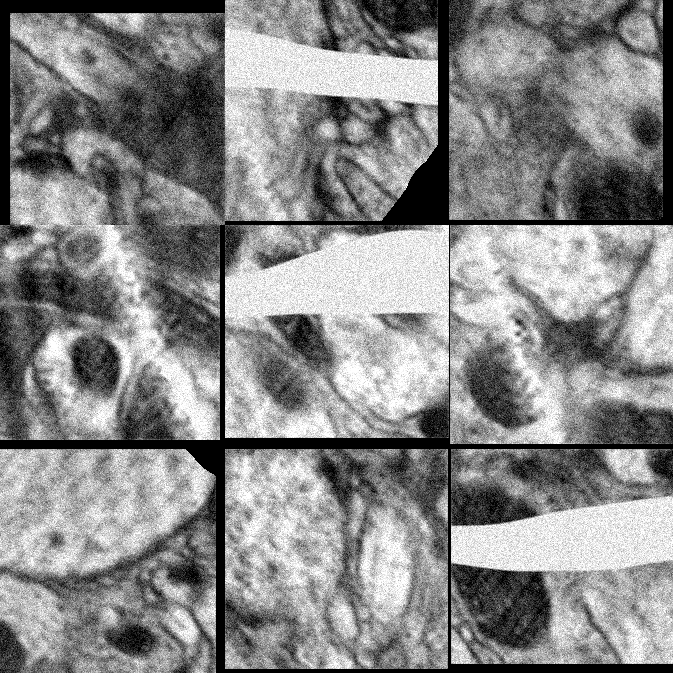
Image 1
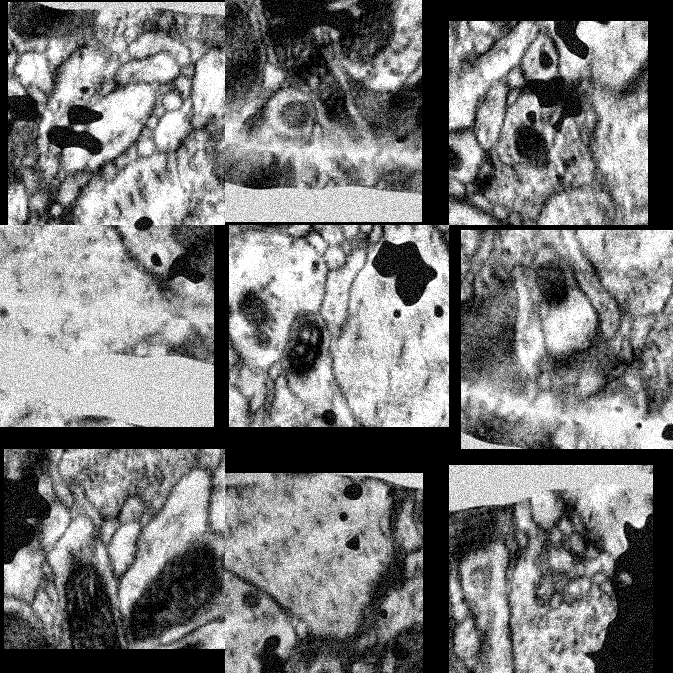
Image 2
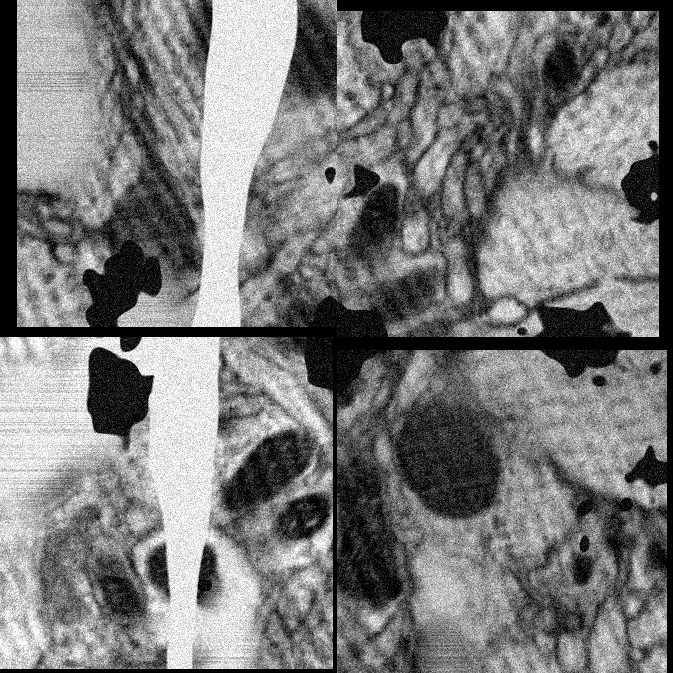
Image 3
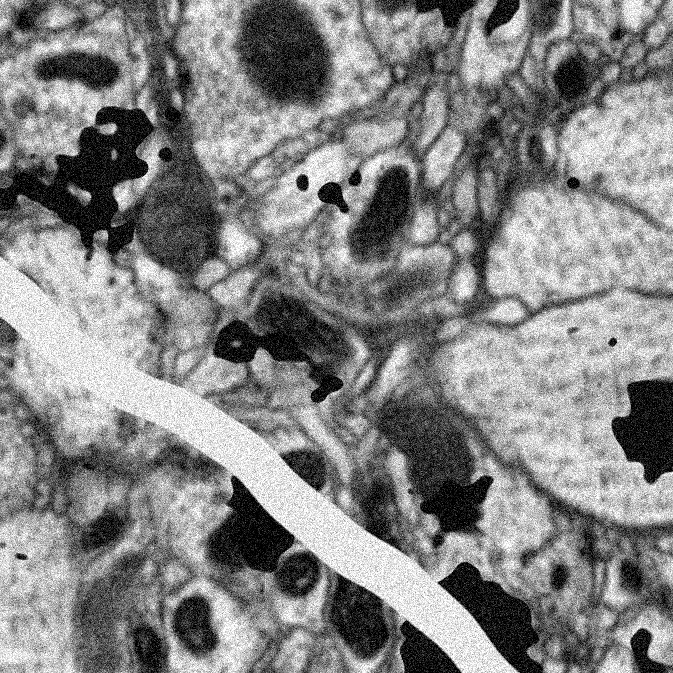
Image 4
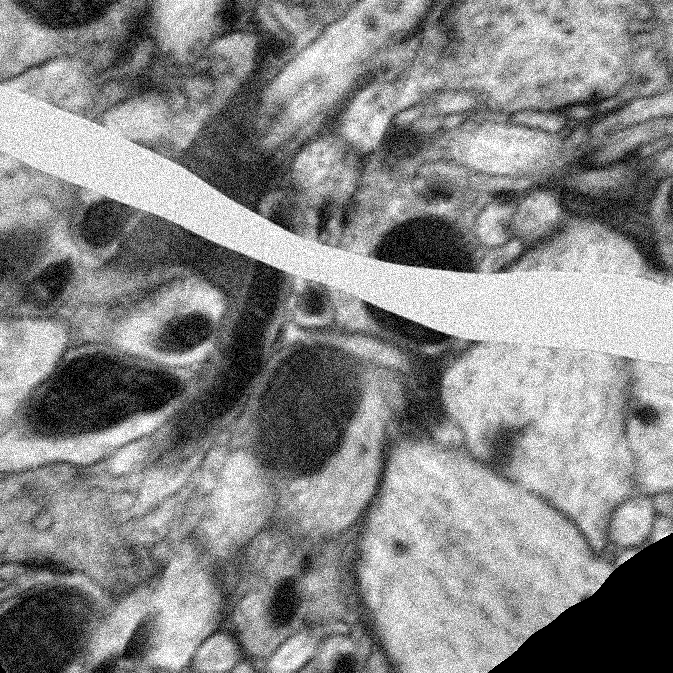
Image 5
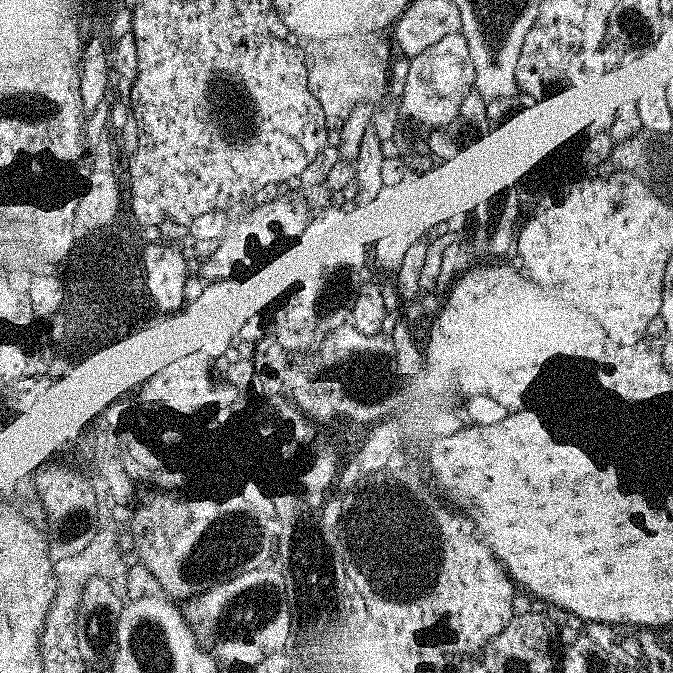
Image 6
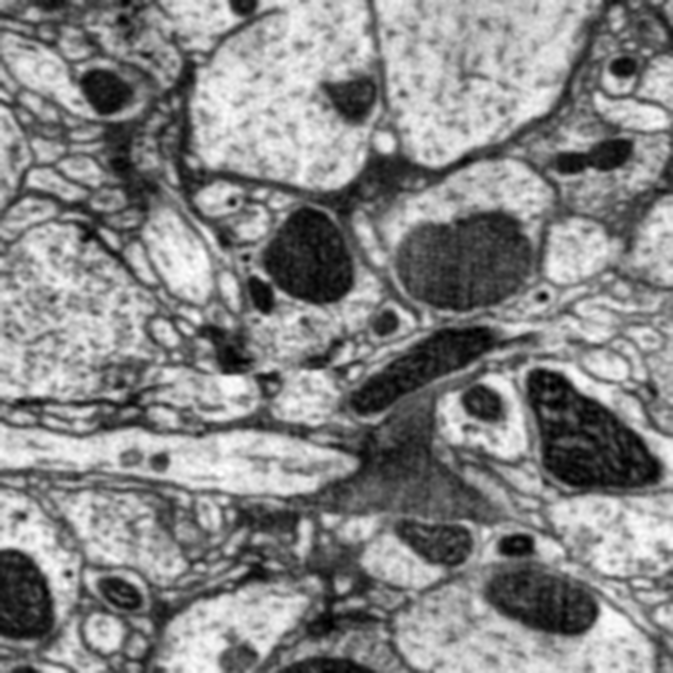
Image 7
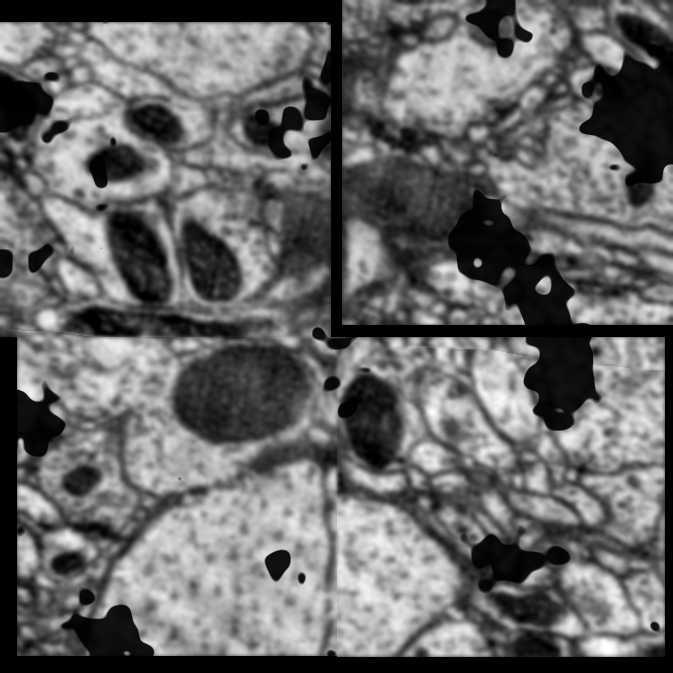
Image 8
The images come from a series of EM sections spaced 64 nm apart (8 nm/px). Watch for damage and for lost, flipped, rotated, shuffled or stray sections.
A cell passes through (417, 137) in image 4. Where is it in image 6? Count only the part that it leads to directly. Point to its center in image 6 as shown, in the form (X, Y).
(369, 163)

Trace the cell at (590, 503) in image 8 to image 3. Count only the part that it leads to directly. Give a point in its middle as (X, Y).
(402, 105)

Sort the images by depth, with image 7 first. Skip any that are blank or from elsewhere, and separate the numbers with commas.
7, 5, 1, 2, 8, 6, 3, 4

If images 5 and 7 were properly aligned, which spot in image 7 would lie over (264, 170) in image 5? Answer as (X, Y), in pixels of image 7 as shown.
(349, 441)

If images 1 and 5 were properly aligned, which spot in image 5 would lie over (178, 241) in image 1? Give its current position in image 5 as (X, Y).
(285, 396)

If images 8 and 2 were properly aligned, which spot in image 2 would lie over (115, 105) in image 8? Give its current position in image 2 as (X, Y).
(310, 292)

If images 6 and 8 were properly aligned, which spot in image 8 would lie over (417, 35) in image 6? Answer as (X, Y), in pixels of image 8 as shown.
(639, 582)

